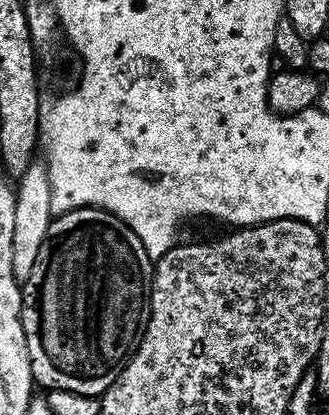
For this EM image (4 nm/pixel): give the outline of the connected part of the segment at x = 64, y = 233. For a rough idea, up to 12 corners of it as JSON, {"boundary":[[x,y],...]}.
{"boundary":[[102,208],[58,215],[25,296],[33,378],[104,397],[155,261]]}

